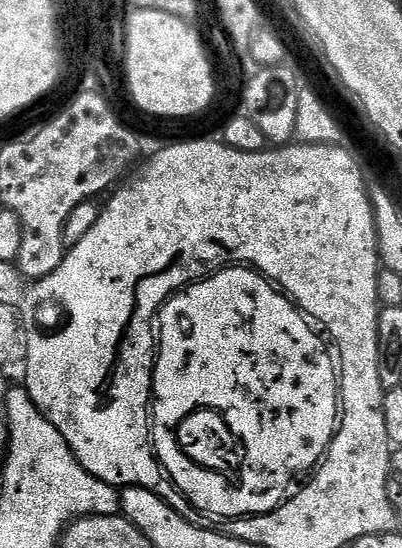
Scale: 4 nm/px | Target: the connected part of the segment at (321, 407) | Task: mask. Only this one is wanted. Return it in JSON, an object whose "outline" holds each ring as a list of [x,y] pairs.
{"outline":[[[225,259],[225,263],[217,263],[217,267],[209,267],[209,271],[201,271],[201,275],[193,275],[193,279],[185,279],[185,283],[177,283],[177,287],[169,287],[157,303],[153,303],[153,315],[149,315],[149,395],[145,395],[145,451],[149,451],[149,459],[153,459],[153,467],[157,467],[157,475],[173,487],[173,495],[181,495],[181,503],[185,507],[193,507],[197,515],[205,515],[205,519],[225,519],[225,523],[249,523],[249,519],[269,519],[269,515],[277,515],[277,511],[285,511],[297,495],[305,495],[313,483],[317,483],[317,475],[325,471],[325,463],[329,463],[329,455],[333,455],[333,447],[337,447],[337,439],[341,439],[341,427],[345,427],[345,355],[341,355],[341,343],[337,343],[337,335],[285,287],[285,283],[277,283],[269,271],[261,271],[257,263],[249,263],[249,259]]]}

